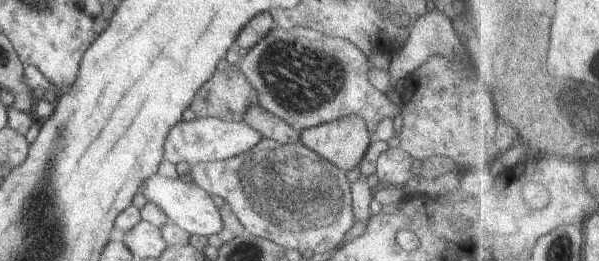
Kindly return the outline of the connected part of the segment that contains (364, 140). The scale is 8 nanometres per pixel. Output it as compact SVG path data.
M347 115L336 121L320 124L300 132L300 143L316 152L321 158L328 160L340 169L353 170L362 166L362 158L373 140L365 121L357 115Z

